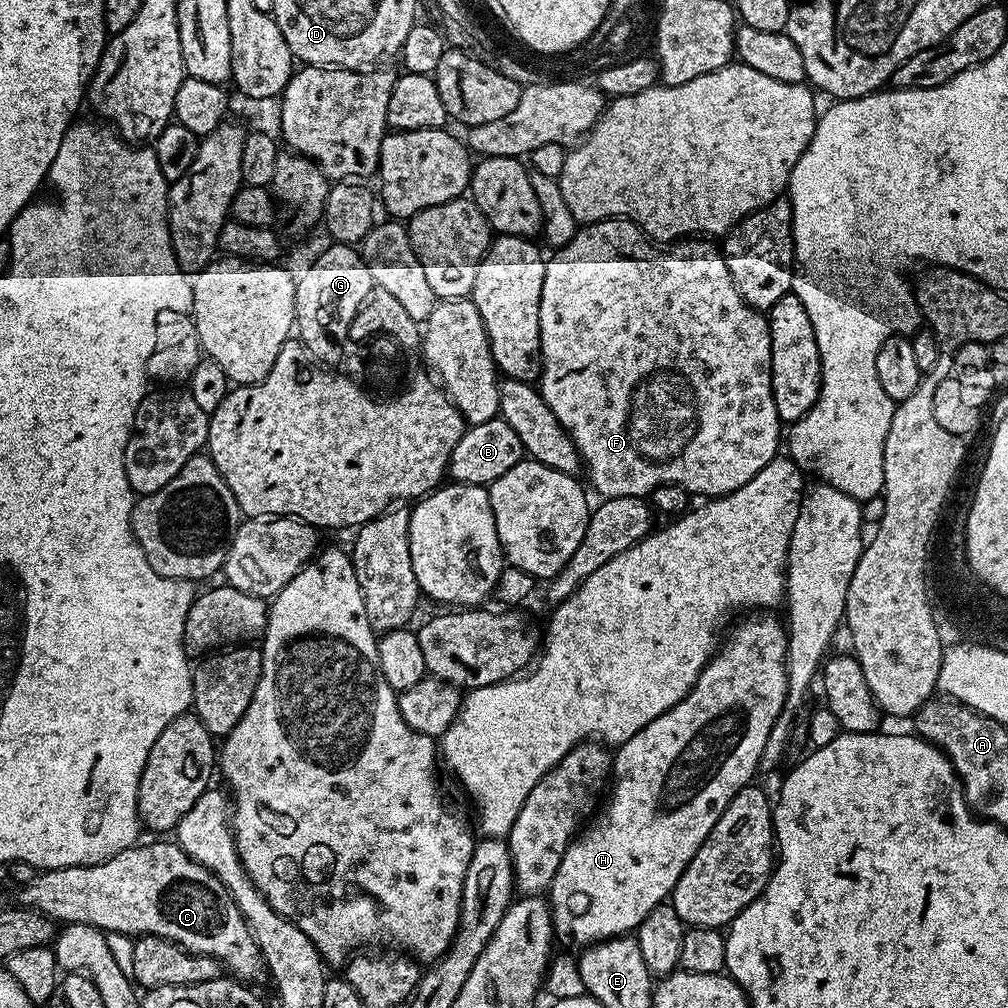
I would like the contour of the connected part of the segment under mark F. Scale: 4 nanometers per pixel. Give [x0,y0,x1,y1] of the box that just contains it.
[538,218,782,498]

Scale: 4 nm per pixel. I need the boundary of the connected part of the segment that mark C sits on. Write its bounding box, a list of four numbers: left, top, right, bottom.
[19,838,266,982]

